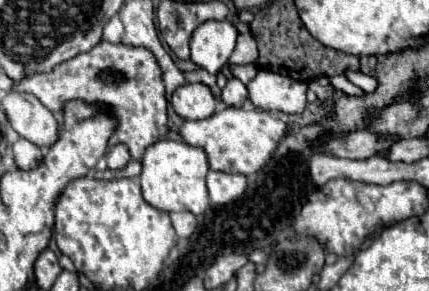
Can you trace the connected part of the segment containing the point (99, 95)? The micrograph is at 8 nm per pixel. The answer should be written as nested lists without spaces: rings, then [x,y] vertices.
[[[102,40],[90,52],[58,64],[52,72],[24,78],[16,90],[34,94],[56,116],[62,116],[64,104],[70,100],[82,100],[110,110],[118,126],[108,140],[108,148],[122,142],[136,160],[142,158],[144,148],[158,142],[168,132],[168,100],[162,84],[162,70],[158,60],[154,60],[154,54],[146,48],[134,48],[122,42],[110,44]]]

